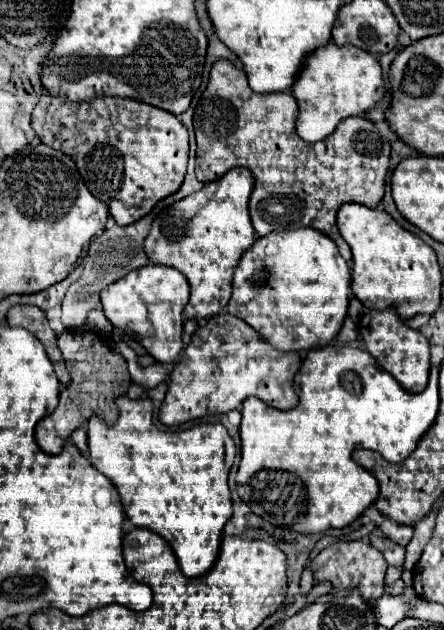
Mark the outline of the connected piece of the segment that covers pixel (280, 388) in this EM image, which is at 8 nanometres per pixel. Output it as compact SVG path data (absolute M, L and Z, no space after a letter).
M232 314L212 316L192 334L190 344L176 362L158 418L164 426L176 426L206 414L226 414L240 410L248 396L256 396L276 410L292 410L298 404L298 396L292 388L298 368L298 352L276 350Z

